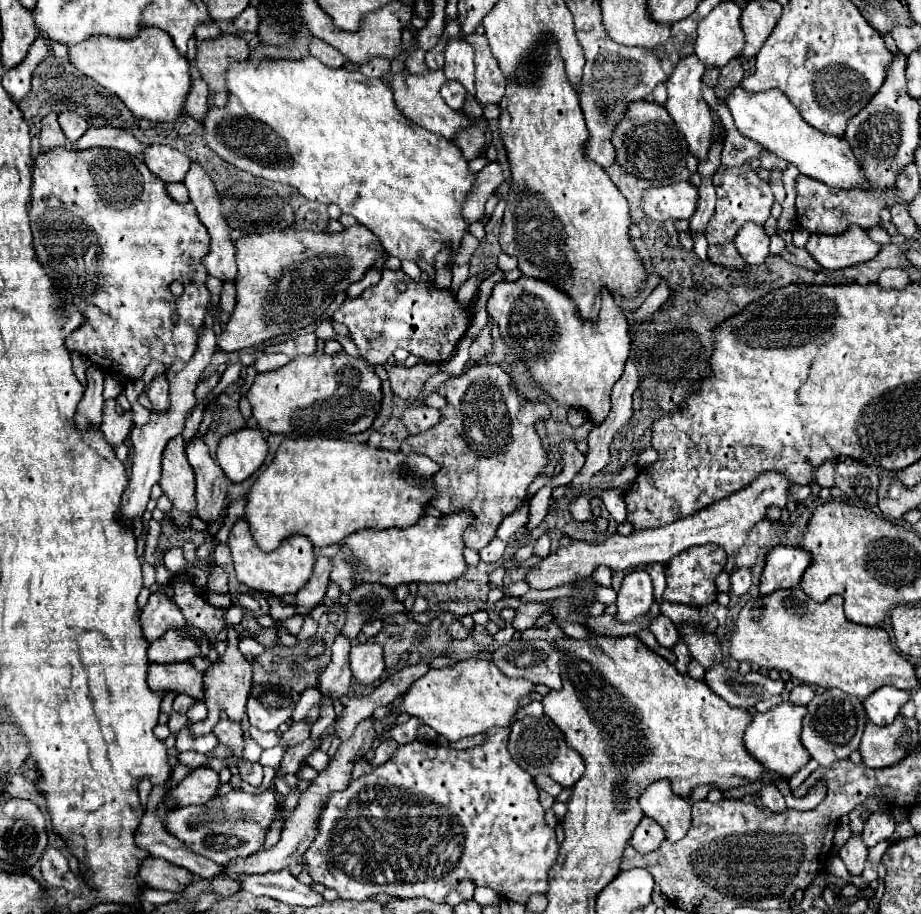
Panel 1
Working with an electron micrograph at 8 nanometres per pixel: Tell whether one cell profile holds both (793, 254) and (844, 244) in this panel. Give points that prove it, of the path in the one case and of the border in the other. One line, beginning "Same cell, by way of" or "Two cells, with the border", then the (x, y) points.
Two cells, with the border (805, 248), (808, 250), (808, 253), (810, 253), (810, 255), (812, 255), (812, 257), (820, 264), (820, 267), (822, 269)

